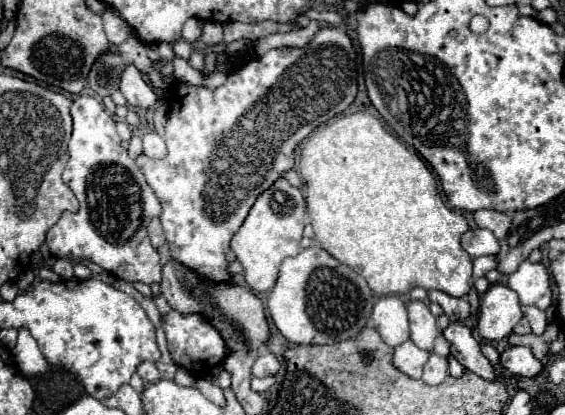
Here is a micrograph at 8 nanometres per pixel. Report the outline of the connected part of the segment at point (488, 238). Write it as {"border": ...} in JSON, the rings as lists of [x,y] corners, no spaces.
{"border":[[[478,227],[462,235],[462,247],[472,259],[482,255],[496,255],[500,251],[498,239],[494,237],[494,233],[486,229],[478,229]]]}

